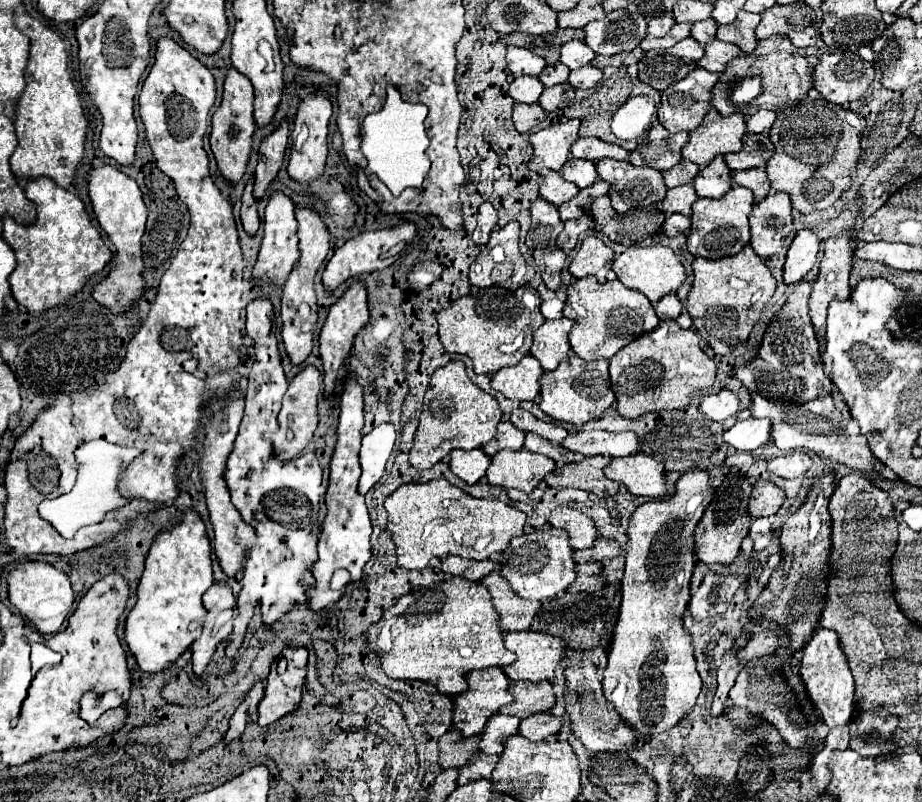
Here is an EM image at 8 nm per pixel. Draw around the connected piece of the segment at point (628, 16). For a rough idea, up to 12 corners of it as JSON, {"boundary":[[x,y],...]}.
{"boundary":[[612,11],[584,27],[598,55],[632,51],[646,37],[646,17]]}

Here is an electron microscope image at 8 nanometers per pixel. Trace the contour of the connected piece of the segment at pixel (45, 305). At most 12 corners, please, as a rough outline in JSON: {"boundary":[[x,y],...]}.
{"boundary":[[28,181],[36,223],[4,217],[30,315],[68,303],[112,261],[84,203]]}

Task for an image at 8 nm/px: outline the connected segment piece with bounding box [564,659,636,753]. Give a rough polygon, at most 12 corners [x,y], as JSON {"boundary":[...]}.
{"boundary":[[590,659],[564,669],[566,713],[588,753],[630,751]]}

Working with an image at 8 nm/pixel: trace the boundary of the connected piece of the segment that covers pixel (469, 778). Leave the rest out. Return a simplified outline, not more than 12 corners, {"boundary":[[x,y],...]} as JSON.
{"boundary":[[480,751],[458,771],[458,785],[490,779],[498,755]]}

